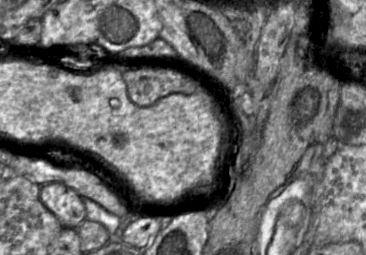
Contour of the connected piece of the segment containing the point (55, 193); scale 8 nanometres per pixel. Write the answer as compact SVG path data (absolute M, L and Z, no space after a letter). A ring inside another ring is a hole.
M62 183L41 185L39 198L63 228L77 228L86 219L82 197Z

